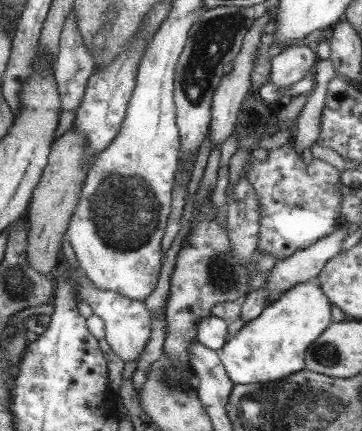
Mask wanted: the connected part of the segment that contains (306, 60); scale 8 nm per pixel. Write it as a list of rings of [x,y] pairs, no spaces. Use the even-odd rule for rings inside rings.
[[[290,46],[277,56],[270,58],[270,82],[278,87],[292,87],[315,68],[316,53],[314,46]]]

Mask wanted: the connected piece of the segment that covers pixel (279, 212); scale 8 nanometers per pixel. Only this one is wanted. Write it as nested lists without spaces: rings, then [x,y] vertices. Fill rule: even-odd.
[[[289,143],[279,148],[268,151],[266,161],[252,159],[249,166],[245,166],[245,178],[253,187],[259,199],[260,227],[258,249],[265,254],[270,254],[277,259],[285,259],[292,256],[294,252],[305,250],[318,240],[325,239],[338,228],[338,218],[342,213],[342,194],[340,172],[326,164],[324,160],[314,159],[309,167],[302,155]]]

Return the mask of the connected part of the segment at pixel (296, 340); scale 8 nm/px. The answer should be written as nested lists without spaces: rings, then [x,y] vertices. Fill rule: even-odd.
[[[315,280],[297,284],[285,291],[279,300],[276,300],[262,312],[261,316],[245,323],[240,331],[232,337],[222,350],[220,350],[220,360],[225,366],[230,380],[235,385],[247,385],[268,381],[277,381],[282,377],[293,375],[305,369],[305,355],[308,348],[312,346],[322,332],[330,326],[333,321],[331,303],[325,295],[321,285]]]

